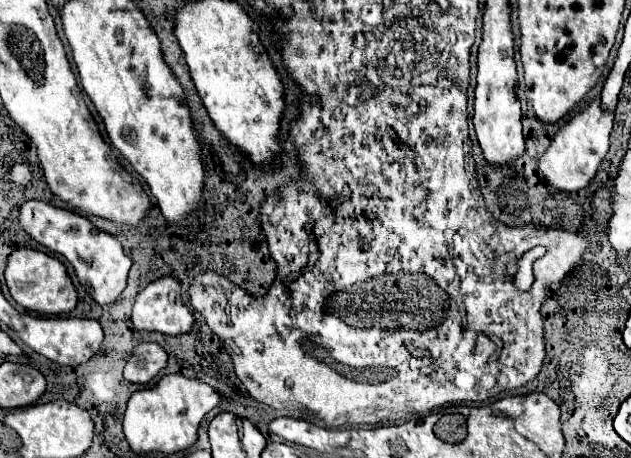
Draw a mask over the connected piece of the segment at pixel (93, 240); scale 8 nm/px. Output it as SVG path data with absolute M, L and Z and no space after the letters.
M29 200L19 210L19 226L41 246L65 256L75 268L79 282L85 286L85 290L97 304L113 304L125 290L127 274L133 266L131 258L125 254L123 246L111 234L97 230L87 218L73 214L69 210L55 208L41 200Z

